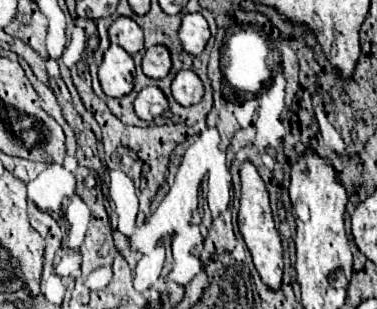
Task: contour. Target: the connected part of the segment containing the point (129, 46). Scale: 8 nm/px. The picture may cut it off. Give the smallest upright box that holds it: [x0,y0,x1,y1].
[109,18,143,54]

